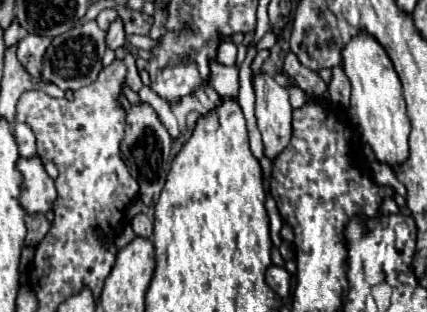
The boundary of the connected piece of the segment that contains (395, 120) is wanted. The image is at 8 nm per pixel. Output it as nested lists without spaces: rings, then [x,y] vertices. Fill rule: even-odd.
[[[358,34],[356,38],[352,38],[342,50],[342,58],[344,58],[344,72],[352,84],[352,98],[348,112],[356,132],[366,144],[372,146],[378,162],[388,164],[390,168],[402,166],[410,154],[408,150],[410,122],[406,114],[400,78],[396,78],[392,60],[374,38],[368,38],[368,34]]]

